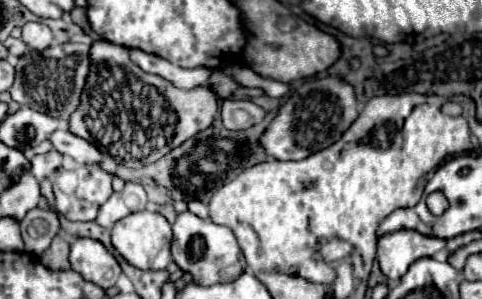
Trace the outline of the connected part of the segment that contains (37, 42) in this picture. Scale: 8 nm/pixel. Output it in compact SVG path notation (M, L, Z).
M25 23L21 39L33 51L45 51L47 47L53 45L51 29L47 25L43 25L43 23Z

